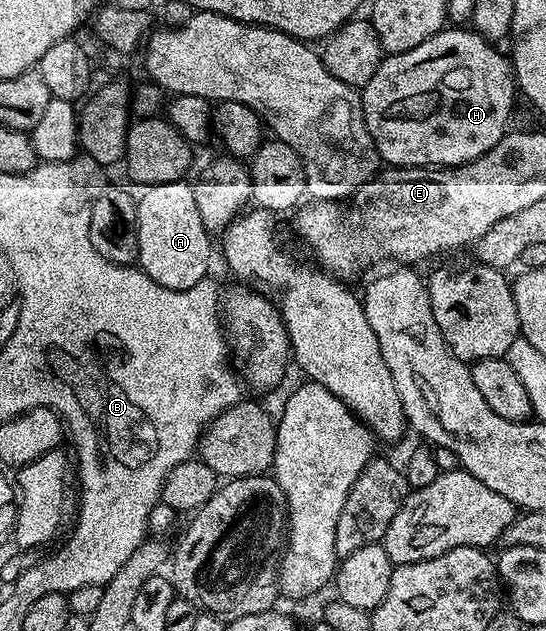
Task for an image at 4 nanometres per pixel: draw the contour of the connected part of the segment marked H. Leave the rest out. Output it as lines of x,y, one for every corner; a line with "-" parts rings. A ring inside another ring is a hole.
446,26
415,50
395,52
382,59
379,70
360,89
359,95
367,130
377,147
378,157
395,168
458,168
471,162
504,137
513,112
515,77
508,55
475,30
465,26

